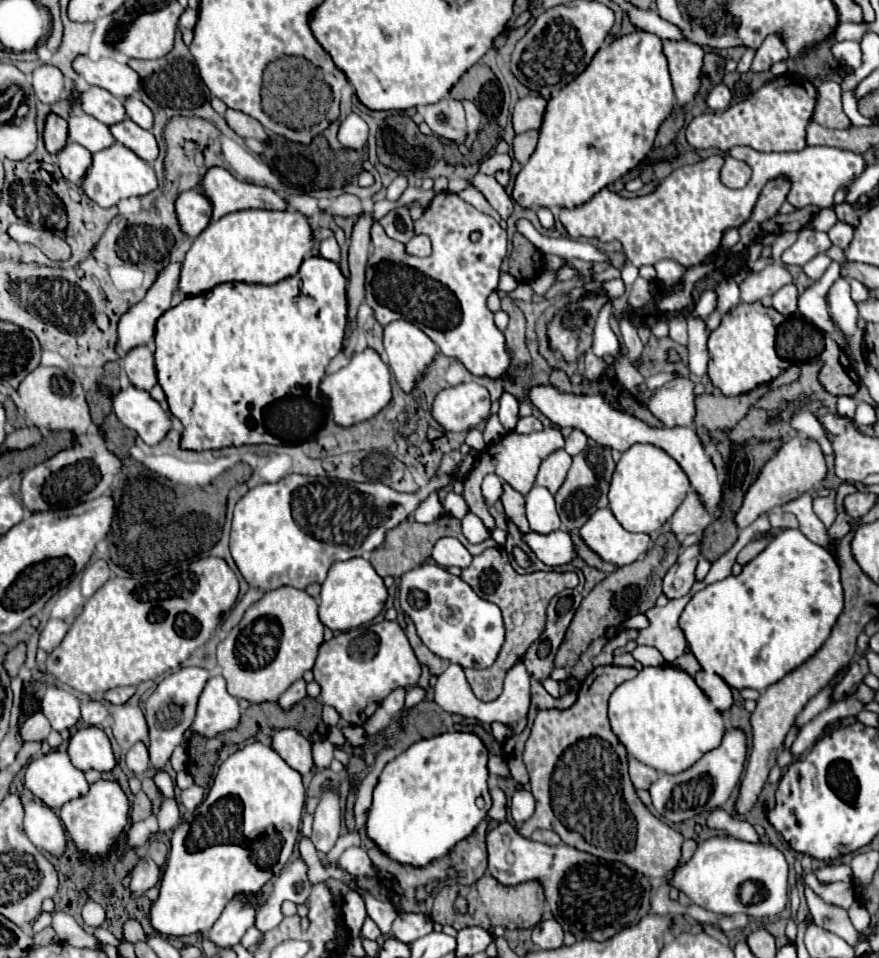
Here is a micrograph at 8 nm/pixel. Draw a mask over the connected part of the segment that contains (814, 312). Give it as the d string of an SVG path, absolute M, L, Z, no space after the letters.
M833 261L833 263L829 265L829 269L825 271L825 275L823 275L817 283L813 283L811 287L807 287L807 289L799 295L799 303L797 303L799 313L801 313L805 319L813 321L813 323L815 323L821 331L825 331L825 333L833 333L831 317L829 317L829 313L827 313L825 295L827 295L831 283L833 283L835 279L839 279L839 275L841 275L841 267L839 267L837 261Z

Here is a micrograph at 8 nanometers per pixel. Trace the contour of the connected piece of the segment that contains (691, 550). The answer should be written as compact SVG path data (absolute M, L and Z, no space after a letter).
M695 543L681 551L677 563L663 577L663 593L667 599L679 599L689 593L695 583L695 567L701 555L701 543Z

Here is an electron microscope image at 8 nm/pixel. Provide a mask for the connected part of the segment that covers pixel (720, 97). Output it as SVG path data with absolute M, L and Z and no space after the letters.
M723 83L717 85L717 87L713 87L713 91L711 91L709 97L707 97L707 105L709 105L711 109L715 109L715 111L727 109L729 103L731 103L731 91L729 91L727 85L723 85Z

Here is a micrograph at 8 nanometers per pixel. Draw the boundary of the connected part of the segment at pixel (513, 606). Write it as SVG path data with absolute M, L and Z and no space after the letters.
M497 547L497 549L485 549L481 555L473 557L473 563L467 569L463 569L461 579L481 599L495 603L501 609L501 615L505 621L505 643L501 647L497 661L487 669L465 669L465 677L467 677L469 685L473 685L475 697L481 701L495 701L501 695L507 671L515 663L523 661L531 643L535 639L539 639L539 635L543 633L545 609L547 609L549 601L563 589L577 587L577 575L575 573L555 573L555 571L551 571L551 573L537 571L537 573L529 573L529 575L519 575L511 567L507 551L503 547Z

